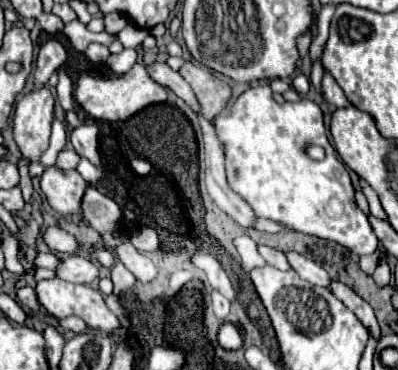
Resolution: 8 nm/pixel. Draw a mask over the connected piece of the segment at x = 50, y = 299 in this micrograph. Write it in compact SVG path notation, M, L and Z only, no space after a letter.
M55 277L37 283L37 297L39 303L57 319L77 315L91 329L101 329L109 335L121 325L119 319L107 309L101 291L89 285L67 283Z

